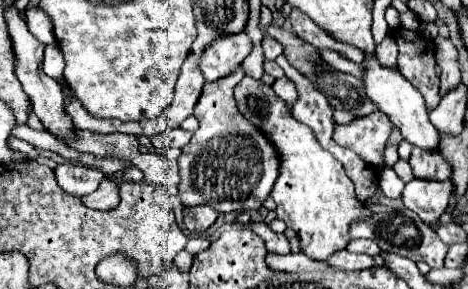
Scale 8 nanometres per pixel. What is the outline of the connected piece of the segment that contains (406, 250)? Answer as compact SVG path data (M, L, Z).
M405 206L401 208L401 212L381 212L381 214L373 214L373 220L355 222L351 226L351 238L379 240L381 250L401 254L413 262L427 262L431 268L441 268L445 254L449 250L449 246L439 240L435 228L423 224L423 220L419 220L419 216L415 216L415 212Z

